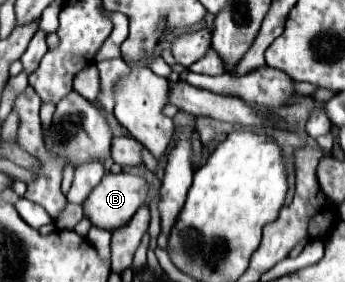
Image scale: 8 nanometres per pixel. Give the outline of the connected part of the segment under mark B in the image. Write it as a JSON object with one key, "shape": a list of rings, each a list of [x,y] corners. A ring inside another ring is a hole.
{"shape":[[[107,173],[101,179],[101,183],[91,191],[87,201],[83,201],[83,215],[91,221],[93,227],[115,231],[135,215],[135,211],[145,203],[145,197],[147,197],[147,183],[143,177],[131,173],[119,173],[119,175]]]}

